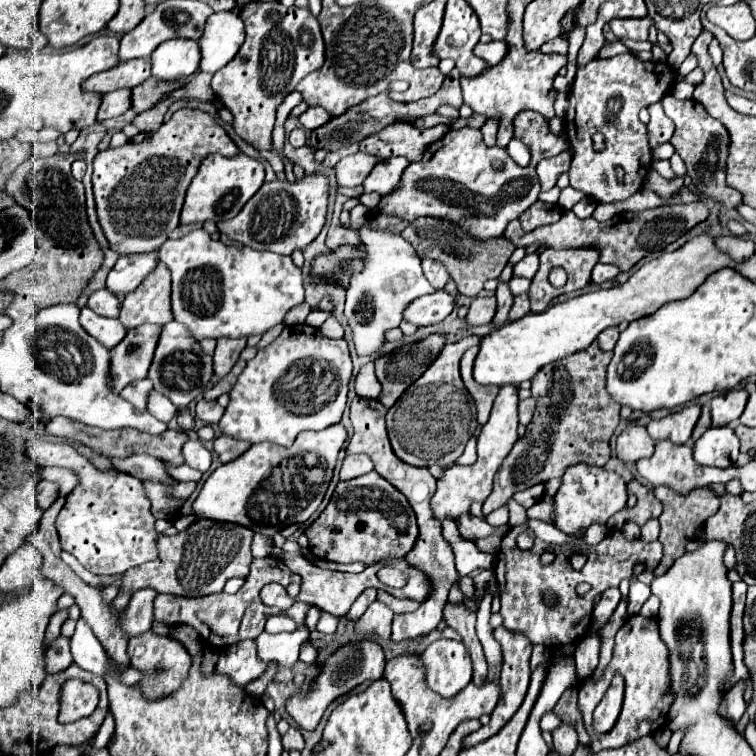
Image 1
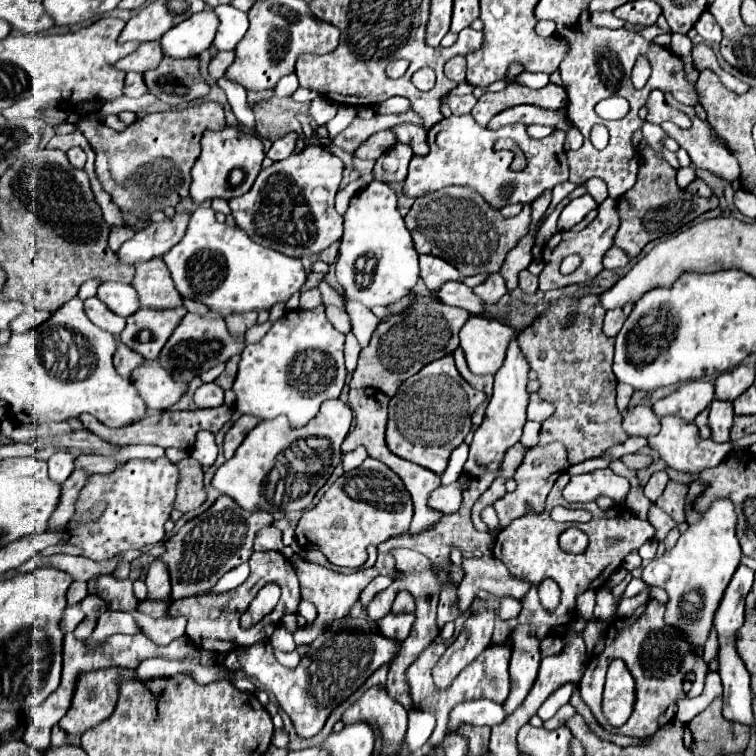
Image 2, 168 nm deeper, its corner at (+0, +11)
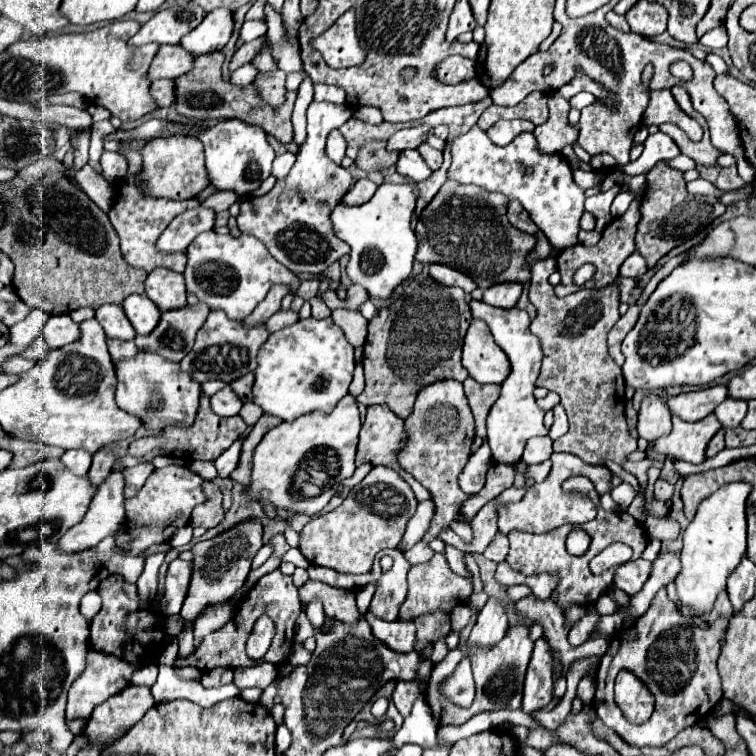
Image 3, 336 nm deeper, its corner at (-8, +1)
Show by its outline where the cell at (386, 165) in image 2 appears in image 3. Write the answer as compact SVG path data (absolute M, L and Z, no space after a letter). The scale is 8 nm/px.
M404 150L398 156L396 162L396 172L412 182L422 182L430 176L430 168L426 166L426 162L422 160L422 156L418 154L418 150Z

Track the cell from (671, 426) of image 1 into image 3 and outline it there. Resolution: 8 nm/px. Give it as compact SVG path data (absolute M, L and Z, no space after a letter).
M716 384L716 388L706 388L706 390L696 390L696 392L686 392L680 396L674 396L668 400L668 408L672 416L678 416L686 422L698 422L712 414L718 404L728 398L726 386Z

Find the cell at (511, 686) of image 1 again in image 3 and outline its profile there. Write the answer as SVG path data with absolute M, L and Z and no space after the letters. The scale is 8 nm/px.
M536 640L534 652L526 670L524 680L524 698L522 708L532 714L544 706L550 704L554 698L554 686L552 686L552 660L548 654L546 640Z

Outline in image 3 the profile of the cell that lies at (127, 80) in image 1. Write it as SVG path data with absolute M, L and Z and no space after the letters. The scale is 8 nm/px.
M160 46L158 54L154 56L148 78L160 80L160 78L178 78L180 74L186 74L192 68L192 54L182 50L180 46Z

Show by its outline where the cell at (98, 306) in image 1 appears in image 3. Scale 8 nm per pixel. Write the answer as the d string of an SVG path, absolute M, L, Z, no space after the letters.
M130 294L120 306L138 334L148 334L160 320L160 310L144 294Z

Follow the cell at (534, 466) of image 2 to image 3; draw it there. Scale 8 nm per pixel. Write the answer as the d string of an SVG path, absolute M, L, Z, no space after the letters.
M554 452L550 456L552 460L552 470L548 474L548 478L540 484L532 484L524 498L520 502L508 504L508 506L500 506L500 514L498 514L498 530L508 534L512 530L522 530L522 532L534 532L534 534L544 534L550 532L562 524L584 524L588 520L592 520L596 516L596 506L580 496L580 494L568 494L562 490L562 482L573 475L581 475L588 477L597 492L602 495L611 491L611 472L604 466L596 466L582 462L580 458L576 458L574 454L558 454Z

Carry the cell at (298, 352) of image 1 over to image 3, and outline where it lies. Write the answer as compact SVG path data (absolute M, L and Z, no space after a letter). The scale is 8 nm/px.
M306 318L306 320L298 320L296 324L270 334L270 338L262 344L262 348L258 350L258 366L254 370L254 386L252 386L252 402L258 404L264 414L270 416L278 416L280 420L292 422L304 414L310 412L324 412L330 414L334 410L334 406L338 404L338 400L342 400L348 394L348 384L352 380L352 372L354 372L354 348L348 344L344 332L340 326L334 324L332 318Z

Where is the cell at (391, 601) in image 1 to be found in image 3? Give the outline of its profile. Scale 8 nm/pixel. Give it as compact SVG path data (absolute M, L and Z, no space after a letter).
M434 612L434 614L424 614L412 620L416 624L416 636L418 640L428 640L436 642L440 636L450 632L450 616L444 612Z

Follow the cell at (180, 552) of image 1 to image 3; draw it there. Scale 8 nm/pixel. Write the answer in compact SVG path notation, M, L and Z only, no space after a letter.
M254 516L254 518L238 522L236 526L220 532L218 536L214 536L210 540L202 540L202 542L192 546L192 550L190 550L194 554L192 578L190 578L190 588L188 588L184 606L180 610L180 616L186 622L192 622L202 612L204 606L222 604L222 602L236 596L236 592L246 582L252 558L264 546L262 532L264 532L264 526L262 526L260 518Z

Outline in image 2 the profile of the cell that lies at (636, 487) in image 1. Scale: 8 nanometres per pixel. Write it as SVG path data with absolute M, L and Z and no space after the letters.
M656 472L656 474L648 480L648 484L644 486L644 494L646 494L646 498L648 498L650 502L656 502L658 496L664 492L668 480L670 480L670 478L668 478L666 472Z

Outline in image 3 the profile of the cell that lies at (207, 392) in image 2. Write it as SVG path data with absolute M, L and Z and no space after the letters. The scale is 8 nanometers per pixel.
M226 386L210 398L210 406L218 416L236 416L242 408L242 400L232 392L230 386Z

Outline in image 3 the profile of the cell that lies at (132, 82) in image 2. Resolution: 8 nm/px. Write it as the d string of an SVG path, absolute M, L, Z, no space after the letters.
M154 80L150 84L150 96L158 108L172 104L172 80Z

